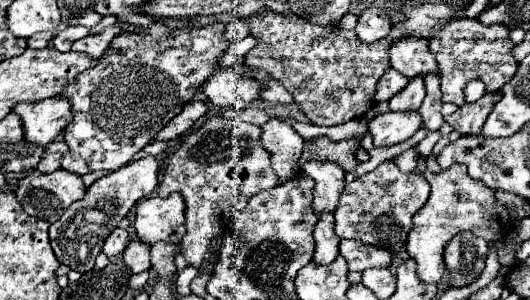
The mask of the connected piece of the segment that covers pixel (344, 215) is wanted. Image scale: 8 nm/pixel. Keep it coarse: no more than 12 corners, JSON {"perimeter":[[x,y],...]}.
{"perimeter":[[391,160],[345,186],[335,232],[399,252],[429,184]]}

